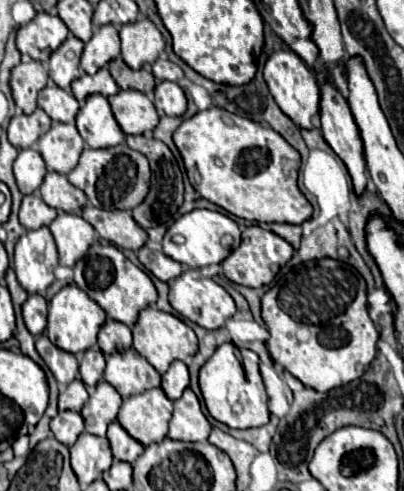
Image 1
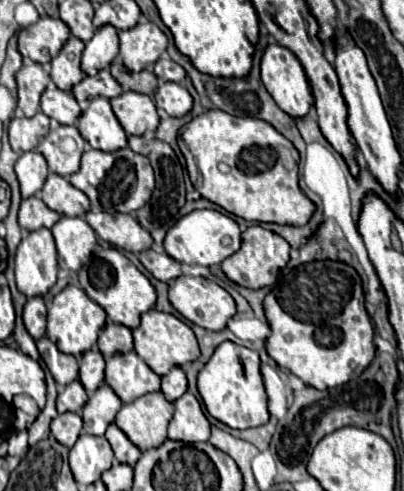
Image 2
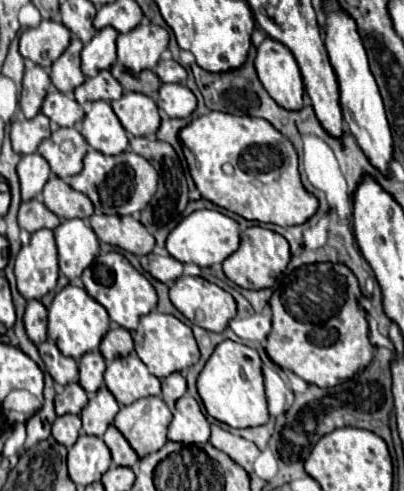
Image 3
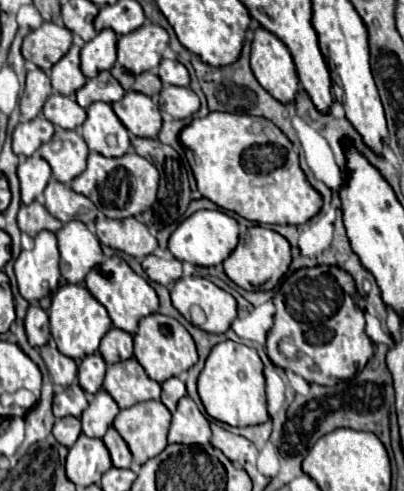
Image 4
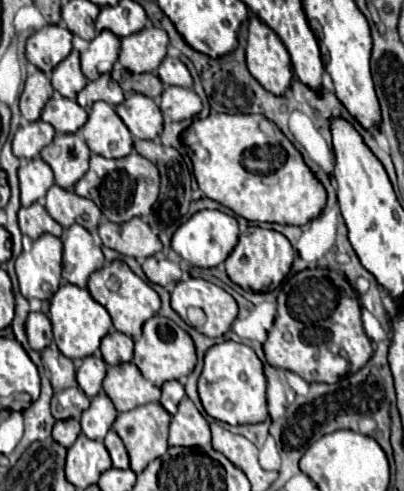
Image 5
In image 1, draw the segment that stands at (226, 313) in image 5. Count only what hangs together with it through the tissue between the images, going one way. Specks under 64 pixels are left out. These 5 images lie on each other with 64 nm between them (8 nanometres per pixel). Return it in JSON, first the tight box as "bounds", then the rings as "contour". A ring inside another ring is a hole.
{"bounds":[170,268,236,330],"contour":[[[198,268],[186,270],[174,280],[174,284],[170,288],[170,304],[180,316],[184,316],[190,322],[196,322],[198,326],[202,326],[206,330],[216,330],[220,326],[224,326],[224,322],[230,316],[234,316],[234,312],[236,312],[236,304],[234,304],[232,296],[212,278],[202,276],[202,272]]]}

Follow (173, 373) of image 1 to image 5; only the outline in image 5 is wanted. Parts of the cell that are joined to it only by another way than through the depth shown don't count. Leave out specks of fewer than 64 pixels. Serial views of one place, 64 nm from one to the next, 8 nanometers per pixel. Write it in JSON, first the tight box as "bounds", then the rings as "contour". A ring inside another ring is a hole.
{"bounds":[160,380,184,414],"contour":[[[170,380],[162,386],[162,400],[160,404],[166,408],[166,412],[174,414],[178,408],[178,402],[184,398],[184,386],[178,380]]]}

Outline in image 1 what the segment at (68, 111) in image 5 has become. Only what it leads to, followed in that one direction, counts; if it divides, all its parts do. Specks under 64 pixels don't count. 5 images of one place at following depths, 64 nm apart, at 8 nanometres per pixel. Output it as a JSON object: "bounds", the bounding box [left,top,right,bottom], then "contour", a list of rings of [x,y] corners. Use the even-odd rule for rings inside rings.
{"bounds":[38,80,78,122],"contour":[[[48,80],[46,88],[38,94],[38,106],[58,122],[72,122],[78,112],[78,102],[72,92],[56,86],[52,80]]]}

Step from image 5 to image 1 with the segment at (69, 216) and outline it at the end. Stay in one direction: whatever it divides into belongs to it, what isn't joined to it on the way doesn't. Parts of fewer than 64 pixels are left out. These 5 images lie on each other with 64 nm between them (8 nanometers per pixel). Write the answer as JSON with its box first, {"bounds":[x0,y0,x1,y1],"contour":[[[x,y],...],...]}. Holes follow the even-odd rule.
{"bounds":[40,170,86,212],"contour":[[[50,170],[44,176],[44,182],[40,186],[40,196],[48,206],[64,212],[76,212],[86,204],[84,192],[72,186],[64,174],[58,174],[54,170]]]}

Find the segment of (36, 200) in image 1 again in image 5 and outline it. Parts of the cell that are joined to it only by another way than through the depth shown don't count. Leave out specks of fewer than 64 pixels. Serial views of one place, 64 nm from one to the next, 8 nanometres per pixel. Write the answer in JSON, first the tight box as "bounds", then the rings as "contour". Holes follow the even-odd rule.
{"bounds":[18,202,64,240],"contour":[[[34,202],[28,208],[20,208],[18,222],[20,222],[22,234],[30,236],[32,240],[42,236],[44,232],[54,234],[58,238],[60,238],[60,232],[64,232],[64,228],[46,212],[46,208],[40,202]]]}

